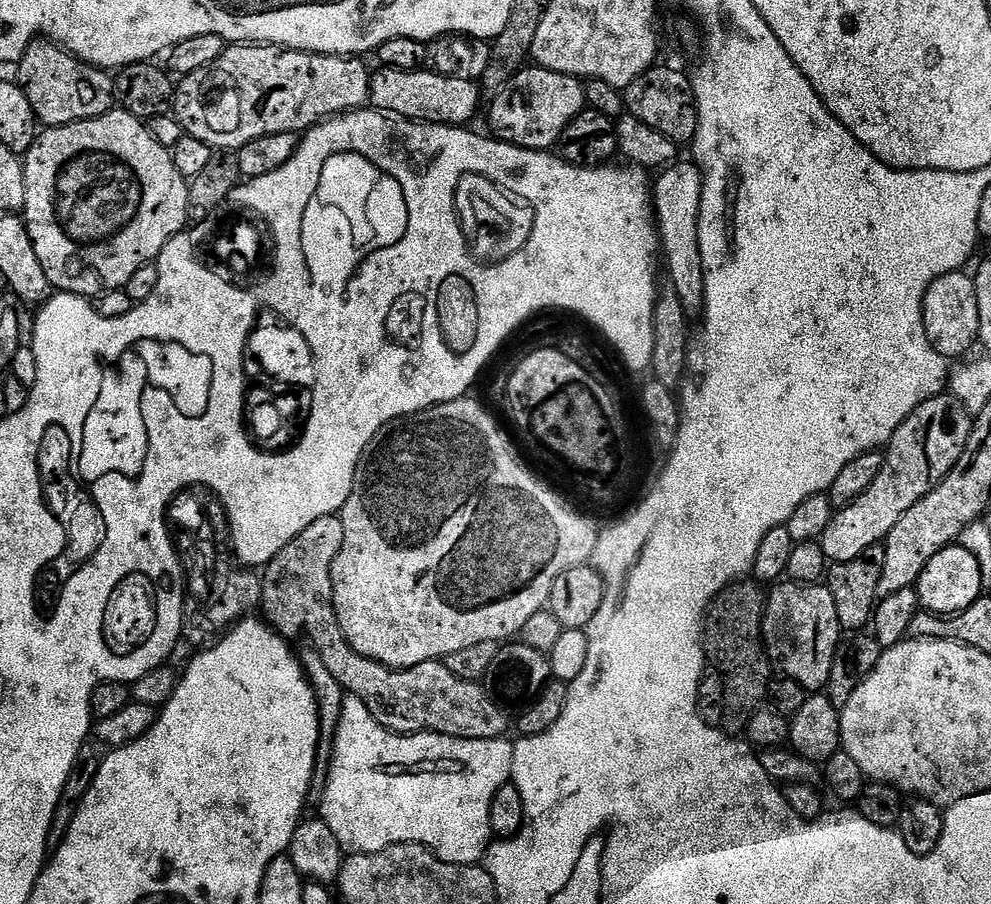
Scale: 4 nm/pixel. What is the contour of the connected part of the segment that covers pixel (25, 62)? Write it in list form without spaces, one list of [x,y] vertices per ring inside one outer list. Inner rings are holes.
[[[43,38],[32,41],[26,54],[18,61],[20,77],[18,83],[24,89],[26,98],[30,98],[30,106],[34,106],[34,114],[41,125],[60,128],[64,124],[73,124],[79,120],[93,120],[104,116],[114,108],[114,80],[107,71],[95,66],[85,66],[71,52]]]

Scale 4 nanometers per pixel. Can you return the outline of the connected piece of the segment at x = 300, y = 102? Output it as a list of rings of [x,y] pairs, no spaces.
[[[240,44],[239,46],[225,47],[224,53],[210,66],[202,66],[202,70],[194,70],[194,74],[183,77],[174,88],[174,109],[176,108],[176,120],[181,124],[187,135],[206,142],[213,150],[238,150],[246,142],[254,142],[254,138],[262,138],[266,134],[286,134],[294,132],[303,134],[309,128],[316,127],[322,120],[338,116],[346,112],[355,112],[363,109],[370,100],[370,86],[372,85],[372,72],[364,65],[363,59],[355,56],[323,56],[317,52],[294,52],[281,50],[275,46],[257,46],[255,44]]]

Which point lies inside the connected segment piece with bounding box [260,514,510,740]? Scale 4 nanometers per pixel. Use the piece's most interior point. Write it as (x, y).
(296, 600)

